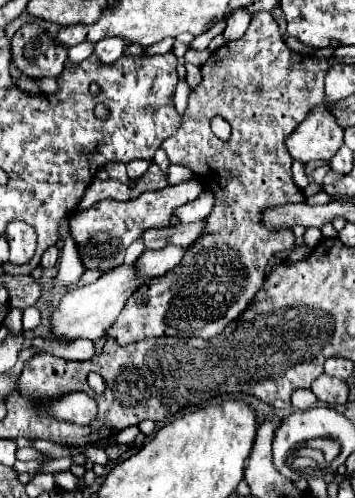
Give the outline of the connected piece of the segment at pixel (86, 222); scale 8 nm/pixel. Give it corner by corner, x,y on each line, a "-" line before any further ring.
190,179
188,183
164,187
160,191
146,191
138,199
132,201
114,201
114,199
102,199
94,203
88,211
78,213
70,219
70,235
74,243
78,245
78,253
82,259
82,265
86,269
114,269
124,263
124,249
136,241
142,231
148,229
166,229
170,227
170,217
176,207
182,203
188,203
200,195
204,187

